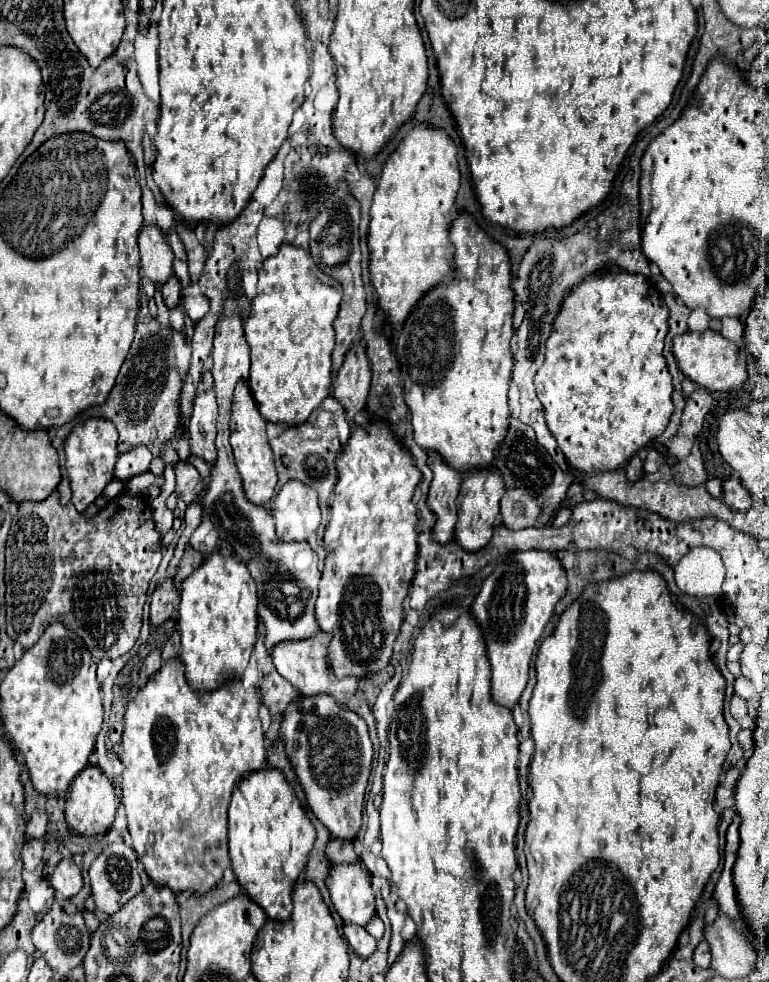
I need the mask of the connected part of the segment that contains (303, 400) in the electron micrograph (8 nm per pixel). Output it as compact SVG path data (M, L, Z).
M281 245L279 253L267 257L259 269L257 295L251 303L251 313L245 321L245 339L249 343L251 353L251 375L249 389L257 403L259 413L265 421L283 423L283 425L299 425L309 419L309 415L329 397L331 389L331 353L335 347L335 331L333 321L341 303L341 285L327 277L313 261L309 251L295 245Z

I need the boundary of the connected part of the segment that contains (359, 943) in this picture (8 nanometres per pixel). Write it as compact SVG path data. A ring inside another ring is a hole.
M345 925L343 933L345 933L347 943L353 947L353 951L355 951L361 959L369 959L369 957L375 953L377 941L375 941L365 929L359 929L357 925Z

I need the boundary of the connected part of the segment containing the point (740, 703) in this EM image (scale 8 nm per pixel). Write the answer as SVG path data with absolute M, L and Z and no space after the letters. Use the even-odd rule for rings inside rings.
M733 697L731 699L731 715L737 719L737 721L741 721L745 715L747 715L747 703L745 703L745 699L741 699L741 697Z

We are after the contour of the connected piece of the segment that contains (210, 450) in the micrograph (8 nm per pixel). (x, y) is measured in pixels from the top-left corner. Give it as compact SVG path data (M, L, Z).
M213 391L199 393L195 397L193 415L189 419L189 449L191 455L203 459L209 465L215 465L217 461L217 449L215 449L215 429L217 423L217 401Z

